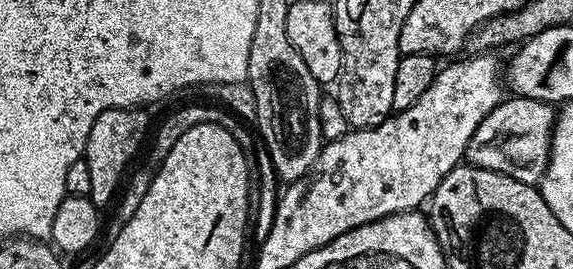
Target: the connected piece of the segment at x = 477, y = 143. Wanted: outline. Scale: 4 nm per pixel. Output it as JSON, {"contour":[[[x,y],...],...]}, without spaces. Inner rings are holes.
{"contour":[[[504,98],[477,125],[477,133],[469,137],[466,162],[472,167],[505,173],[522,183],[538,184],[551,156],[551,131],[555,128],[556,114],[556,108],[545,101]]]}

